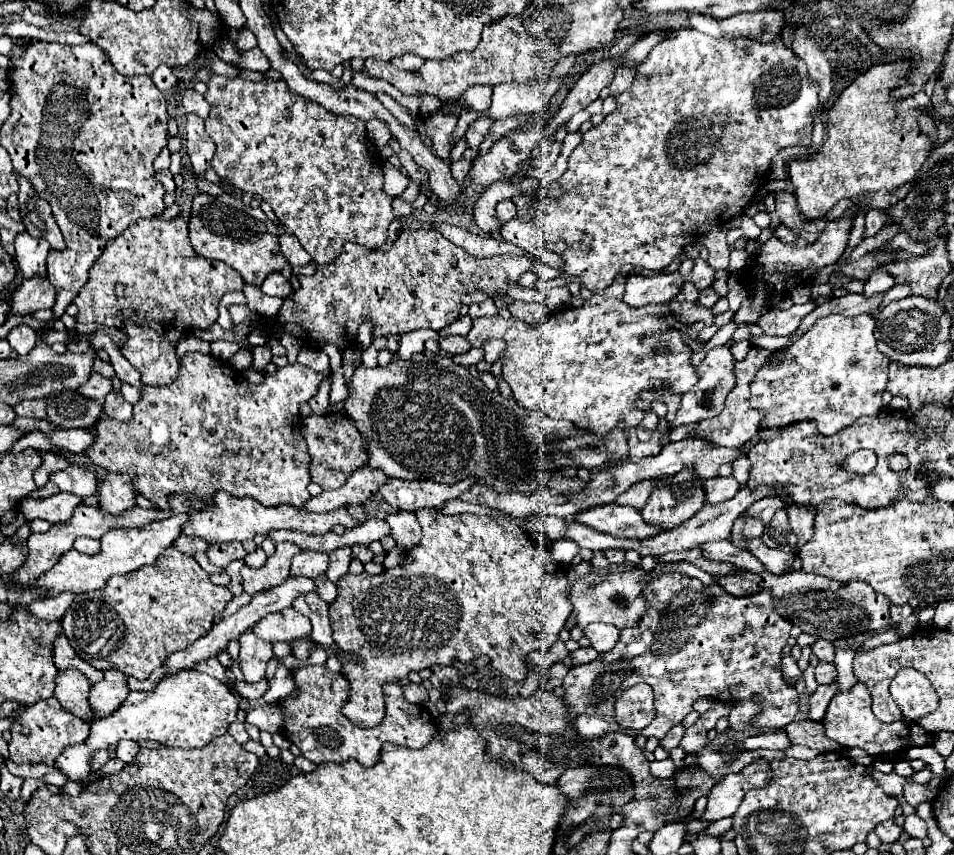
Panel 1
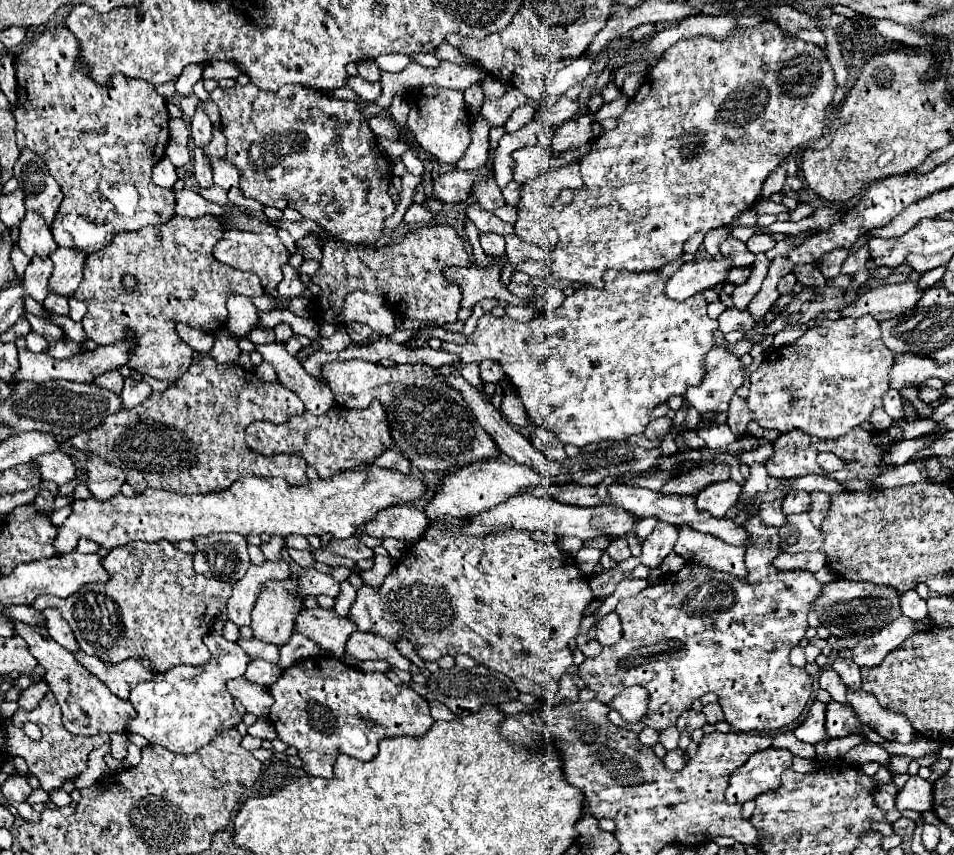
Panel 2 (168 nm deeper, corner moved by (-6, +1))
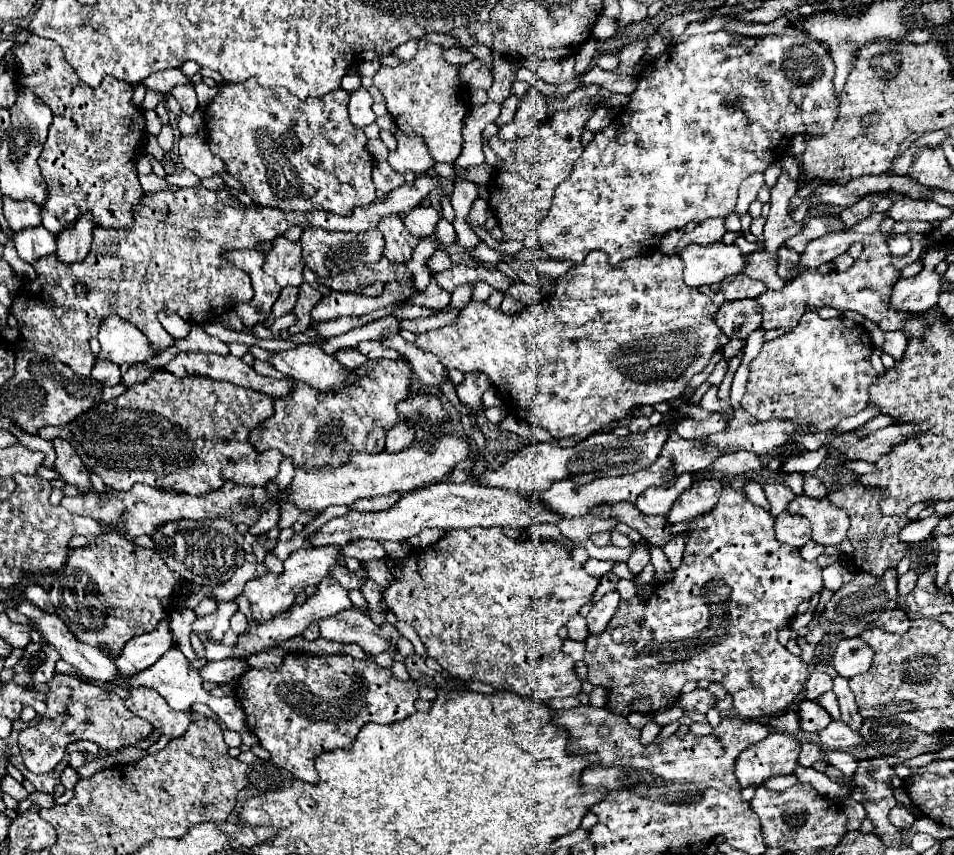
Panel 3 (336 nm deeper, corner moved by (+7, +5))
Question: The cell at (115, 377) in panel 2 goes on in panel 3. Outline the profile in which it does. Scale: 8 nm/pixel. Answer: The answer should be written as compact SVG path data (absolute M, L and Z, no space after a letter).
M100 361L92 369L92 377L96 381L112 387L112 385L118 385L120 383L120 369L118 369L118 365L114 365L110 361Z

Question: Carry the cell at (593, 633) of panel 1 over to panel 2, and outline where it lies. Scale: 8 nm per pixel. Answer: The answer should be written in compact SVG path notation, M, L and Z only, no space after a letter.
M609 613L601 617L601 621L595 625L595 639L601 645L615 645L621 637L623 637L621 619L617 613Z

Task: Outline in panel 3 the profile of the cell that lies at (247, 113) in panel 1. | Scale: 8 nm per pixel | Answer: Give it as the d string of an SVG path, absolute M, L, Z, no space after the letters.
M244 81L244 83L226 83L226 85L220 85L218 87L218 95L208 103L206 107L206 141L210 145L210 151L220 157L226 165L226 171L238 179L242 185L244 185L244 191L254 199L254 203L262 205L262 207L278 207L278 209L284 209L284 211L330 211L330 213L338 213L338 215L350 215L354 207L364 207L364 205L370 205L376 195L376 187L372 183L372 167L374 167L374 159L372 155L368 153L366 149L366 135L362 129L350 125L348 121L348 97L350 93L344 91L344 89L336 89L334 93L326 93L322 97L310 97L306 101L294 97L288 89L282 89L282 87L260 87L256 81Z

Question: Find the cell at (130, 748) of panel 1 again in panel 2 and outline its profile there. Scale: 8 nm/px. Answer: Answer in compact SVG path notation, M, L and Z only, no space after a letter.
M113 733L111 735L111 751L109 755L115 759L125 759L127 757L127 735L125 733Z

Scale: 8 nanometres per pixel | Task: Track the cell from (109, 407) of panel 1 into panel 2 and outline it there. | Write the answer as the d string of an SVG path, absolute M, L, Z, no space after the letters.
M127 377L127 379L125 379L123 393L121 393L123 407L125 407L125 409L135 407L135 405L137 405L139 401L143 401L149 393L151 393L151 387L149 387L145 381L135 381L135 379Z

